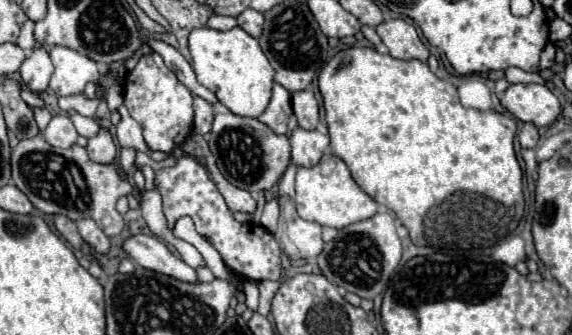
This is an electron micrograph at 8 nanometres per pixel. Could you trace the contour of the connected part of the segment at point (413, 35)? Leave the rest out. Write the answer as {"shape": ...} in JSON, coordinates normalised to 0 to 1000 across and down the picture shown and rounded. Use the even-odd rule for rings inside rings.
{"shape":[[[701,54],[677,60],[659,78],[659,101],[666,107],[670,131],[680,143],[680,161],[687,173],[701,173],[701,179],[729,173],[736,185],[747,185],[750,149],[733,119],[722,72],[701,60]]]}

